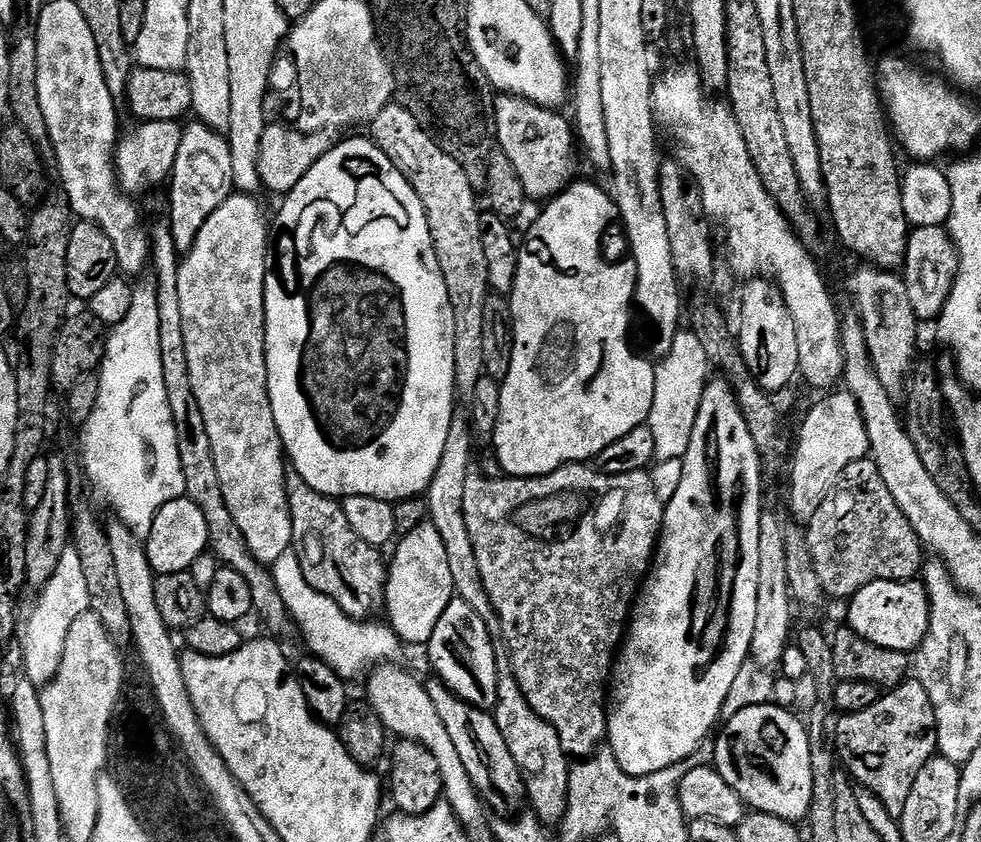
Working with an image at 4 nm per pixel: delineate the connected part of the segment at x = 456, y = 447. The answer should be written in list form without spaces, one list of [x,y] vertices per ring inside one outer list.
[[[453,415],[450,422],[450,434],[446,438],[446,450],[442,450],[442,462],[438,462],[438,470],[434,470],[434,478],[430,482],[426,499],[430,522],[442,534],[442,543],[446,546],[446,558],[450,561],[450,578],[454,578],[454,592],[460,596],[465,605],[473,608],[484,617],[490,626],[497,623],[492,603],[482,586],[482,578],[478,574],[478,558],[474,554],[474,542],[470,542],[470,530],[466,530],[466,514],[462,506],[462,498],[466,498],[466,478],[474,470],[474,452],[472,456],[473,421],[467,415]]]

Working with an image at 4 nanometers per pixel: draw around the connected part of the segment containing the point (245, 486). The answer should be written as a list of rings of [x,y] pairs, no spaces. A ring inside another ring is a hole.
[[[233,194],[206,218],[206,226],[198,230],[198,238],[194,238],[192,249],[181,259],[178,270],[178,302],[182,305],[182,334],[186,334],[186,362],[190,362],[190,386],[194,386],[194,398],[198,398],[198,407],[202,410],[202,419],[206,422],[206,435],[210,438],[210,446],[214,450],[214,466],[218,466],[218,482],[222,482],[222,498],[226,498],[226,506],[230,506],[230,514],[234,522],[238,522],[238,530],[242,530],[242,538],[246,538],[246,546],[250,546],[250,554],[258,558],[258,562],[274,565],[282,554],[293,547],[292,519],[288,505],[288,481],[286,479],[286,453],[280,441],[280,431],[274,422],[274,410],[270,406],[268,393],[268,363],[264,349],[264,287],[266,286],[266,266],[268,265],[268,237],[270,235],[270,216],[264,213],[262,205],[252,194]]]

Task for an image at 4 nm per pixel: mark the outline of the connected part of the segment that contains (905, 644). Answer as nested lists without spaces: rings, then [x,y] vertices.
[[[919,579],[875,580],[858,589],[847,604],[847,627],[852,628],[854,634],[866,638],[866,642],[874,642],[874,646],[912,654],[928,636],[930,602]]]

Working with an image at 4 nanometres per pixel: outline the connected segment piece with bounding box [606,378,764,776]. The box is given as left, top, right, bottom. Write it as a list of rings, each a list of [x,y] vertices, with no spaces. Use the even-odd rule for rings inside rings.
[[[715,378],[709,379],[705,386],[705,392],[702,394],[701,408],[698,410],[697,421],[694,424],[693,438],[691,438],[689,449],[686,450],[686,454],[683,458],[684,465],[682,466],[682,482],[679,483],[678,490],[675,491],[674,496],[665,503],[664,524],[660,528],[658,547],[654,553],[654,559],[649,567],[648,575],[644,577],[643,585],[632,605],[630,619],[626,625],[626,635],[622,641],[622,647],[619,649],[618,655],[612,666],[612,675],[610,677],[610,699],[606,704],[608,709],[608,734],[606,737],[606,744],[614,754],[614,758],[618,762],[620,769],[631,776],[649,776],[658,770],[666,770],[667,768],[675,768],[683,765],[683,760],[690,759],[691,756],[699,750],[700,743],[702,743],[708,735],[710,735],[709,737],[713,735],[712,727],[714,727],[715,724],[718,724],[718,721],[720,720],[720,711],[726,702],[726,694],[730,694],[730,685],[733,684],[734,677],[738,674],[738,670],[742,670],[743,664],[750,658],[749,652],[751,650],[751,638],[753,637],[754,622],[757,620],[758,611],[758,544],[760,514],[762,511],[762,505],[764,504],[762,503],[764,500],[764,468],[760,465],[762,453],[759,446],[754,442],[754,434],[750,434],[750,426],[746,426],[746,418],[740,409],[740,403],[736,397],[735,390],[732,389],[732,385],[728,383],[727,379],[719,379],[720,380],[715,380]]]

